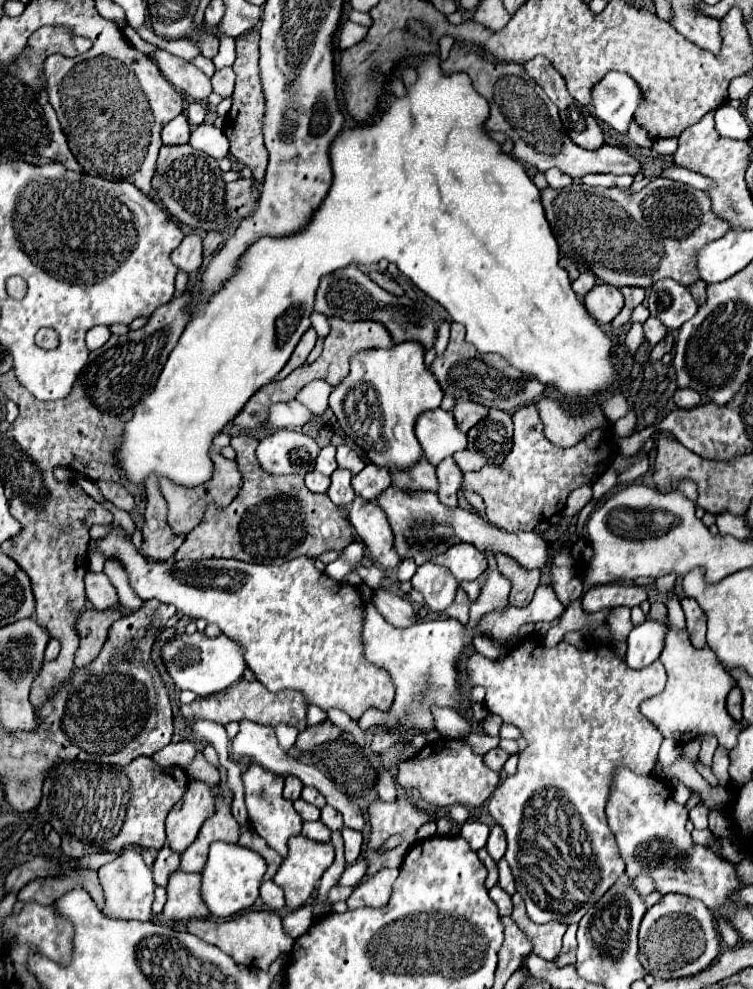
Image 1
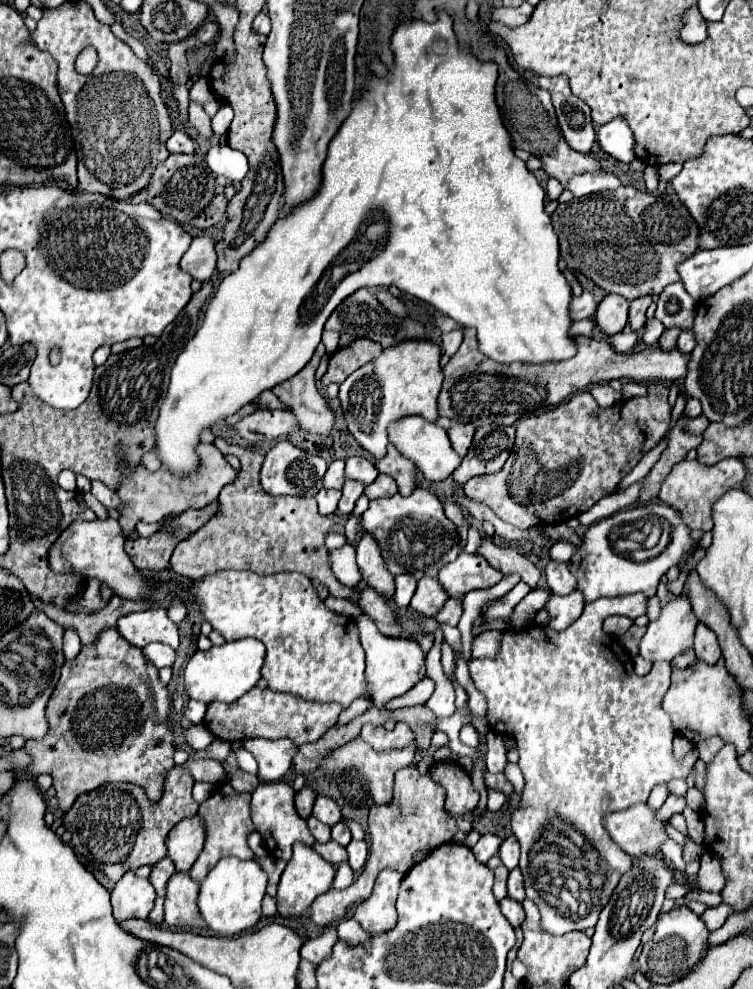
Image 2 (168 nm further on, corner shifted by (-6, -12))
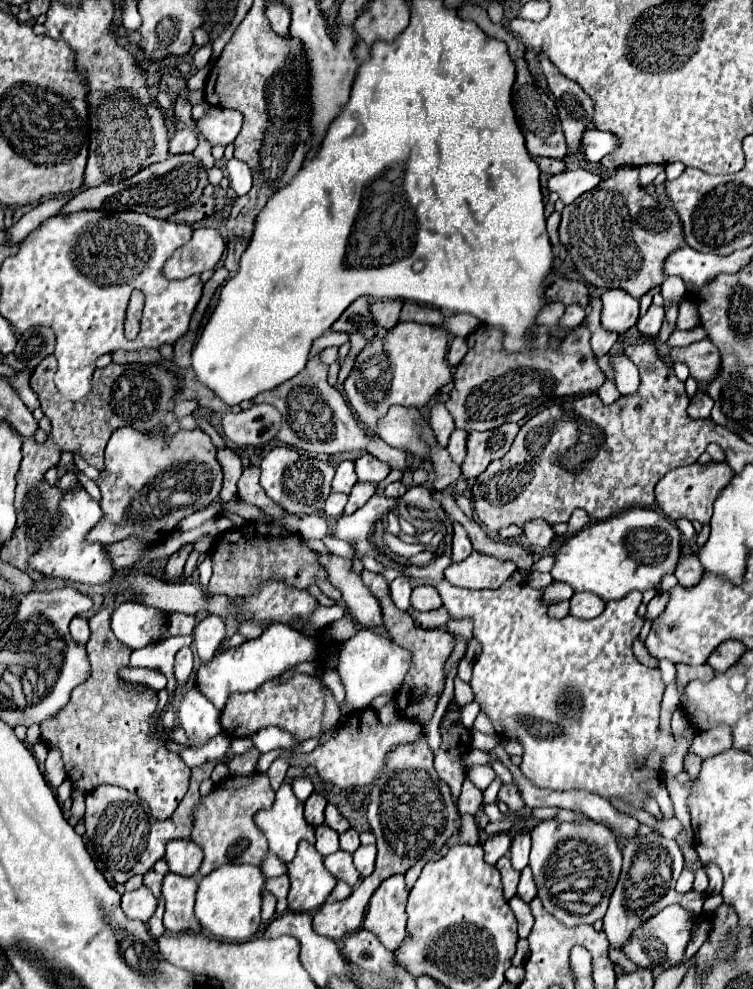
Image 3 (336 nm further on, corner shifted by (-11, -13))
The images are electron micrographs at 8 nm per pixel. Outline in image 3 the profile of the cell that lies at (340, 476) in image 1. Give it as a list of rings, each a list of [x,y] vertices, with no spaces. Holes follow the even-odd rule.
[[[362,482],[354,484],[354,488],[352,488],[352,492],[350,492],[350,500],[348,500],[344,512],[346,512],[346,514],[356,512],[356,510],[362,508],[374,494],[376,494],[376,484],[362,484]]]

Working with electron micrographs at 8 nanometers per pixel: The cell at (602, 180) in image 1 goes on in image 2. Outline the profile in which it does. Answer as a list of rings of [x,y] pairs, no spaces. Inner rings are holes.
[[[585,173],[585,175],[575,175],[569,181],[567,189],[571,189],[575,197],[583,197],[597,191],[615,191],[621,185],[623,185],[621,179],[611,173]]]

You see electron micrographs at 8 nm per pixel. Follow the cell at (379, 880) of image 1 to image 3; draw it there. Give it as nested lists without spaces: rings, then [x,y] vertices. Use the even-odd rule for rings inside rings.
[[[404,874],[390,876],[372,894],[366,910],[364,928],[374,932],[380,942],[392,952],[402,946],[402,940],[406,936],[406,896],[408,892]]]

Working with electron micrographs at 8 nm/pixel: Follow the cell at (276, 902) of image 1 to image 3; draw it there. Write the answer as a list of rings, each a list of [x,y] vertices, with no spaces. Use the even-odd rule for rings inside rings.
[[[264,892],[262,896],[262,920],[264,922],[274,918],[274,906],[276,906],[276,898],[270,892]]]

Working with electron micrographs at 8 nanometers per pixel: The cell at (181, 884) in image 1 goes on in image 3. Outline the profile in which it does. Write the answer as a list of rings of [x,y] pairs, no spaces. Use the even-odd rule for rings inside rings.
[[[168,872],[162,880],[162,898],[166,904],[164,912],[164,928],[166,934],[178,932],[202,932],[200,922],[194,916],[194,896],[196,896],[196,876],[182,878],[178,874]]]

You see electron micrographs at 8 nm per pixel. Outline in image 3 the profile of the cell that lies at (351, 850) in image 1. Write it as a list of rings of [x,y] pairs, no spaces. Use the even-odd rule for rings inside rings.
[[[360,846],[354,852],[354,866],[360,872],[360,878],[366,878],[372,874],[374,858],[376,858],[376,846]]]

